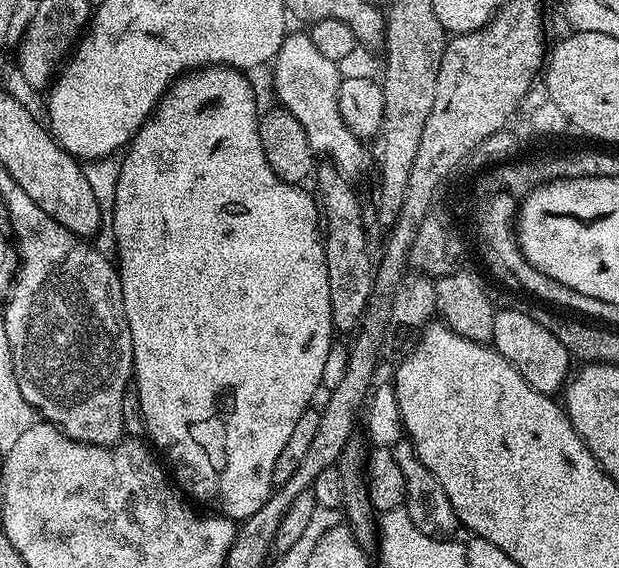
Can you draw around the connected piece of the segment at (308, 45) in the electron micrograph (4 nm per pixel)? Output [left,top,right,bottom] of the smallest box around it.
[274,33,368,180]

